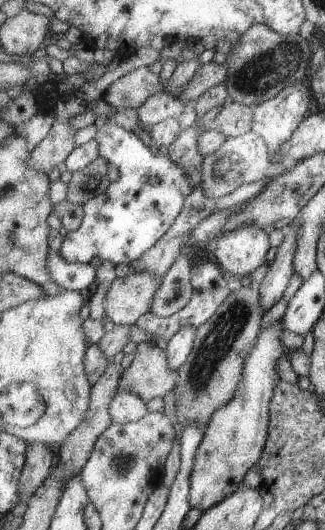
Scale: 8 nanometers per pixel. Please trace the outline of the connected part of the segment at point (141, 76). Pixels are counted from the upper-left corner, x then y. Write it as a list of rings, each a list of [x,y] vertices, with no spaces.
[[[143,66],[133,70],[129,75],[118,79],[104,92],[102,99],[116,110],[139,109],[152,95],[167,91],[167,84],[163,83],[159,75],[151,73]]]

